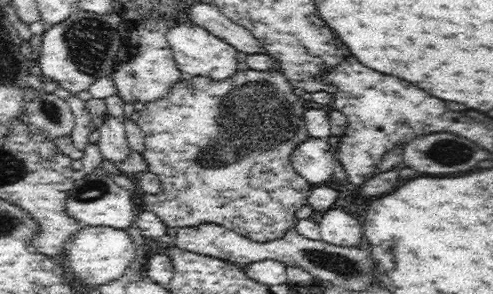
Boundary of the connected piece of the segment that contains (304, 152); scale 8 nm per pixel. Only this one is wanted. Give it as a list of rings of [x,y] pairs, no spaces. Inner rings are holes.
[[[310,137],[299,144],[291,152],[295,171],[313,186],[331,179],[335,155],[330,151],[328,140]]]

